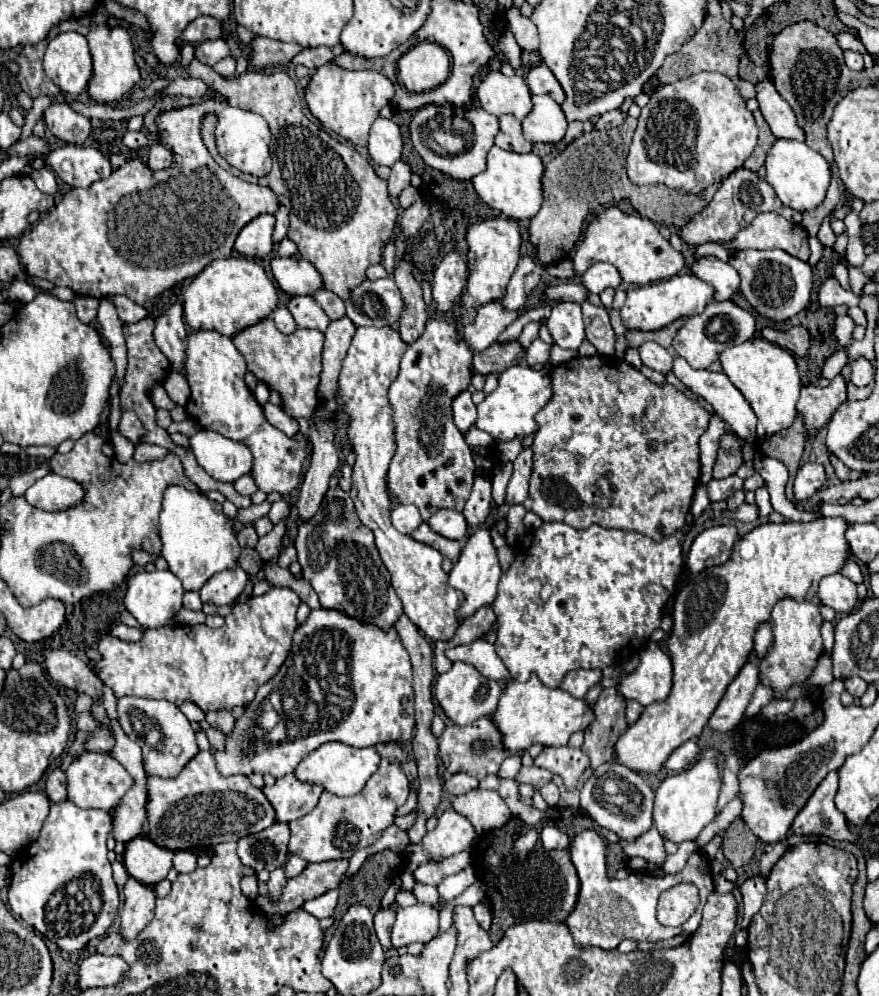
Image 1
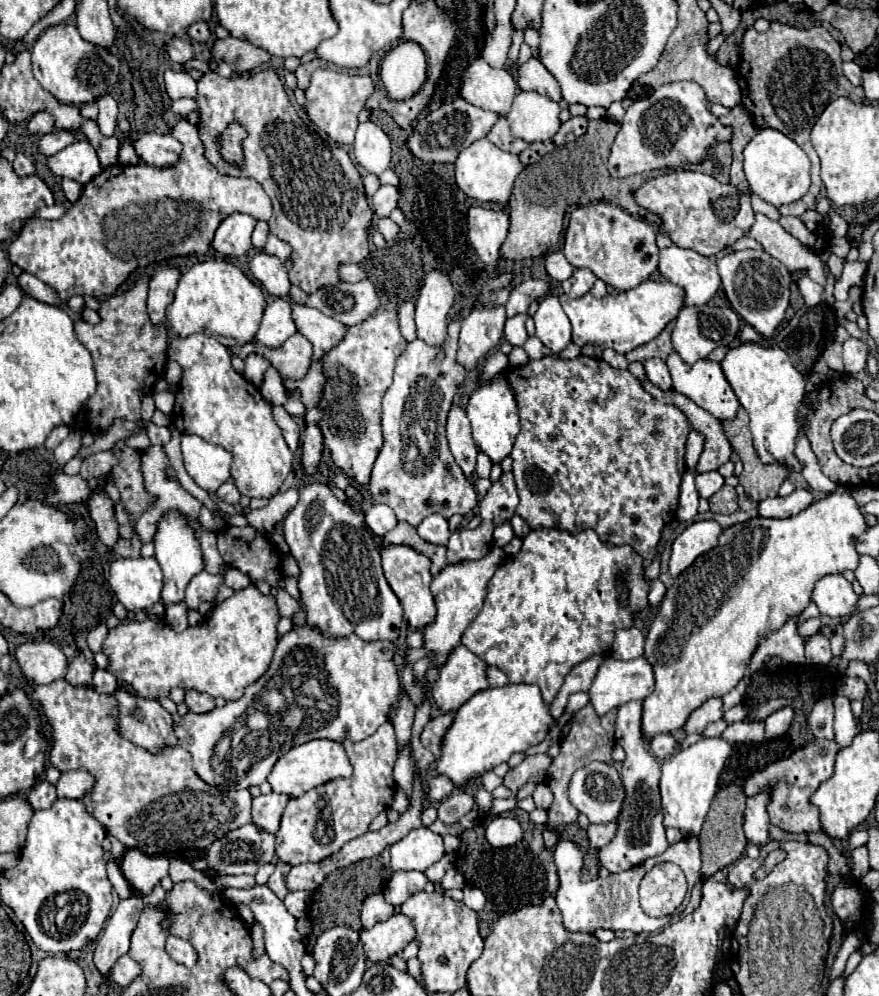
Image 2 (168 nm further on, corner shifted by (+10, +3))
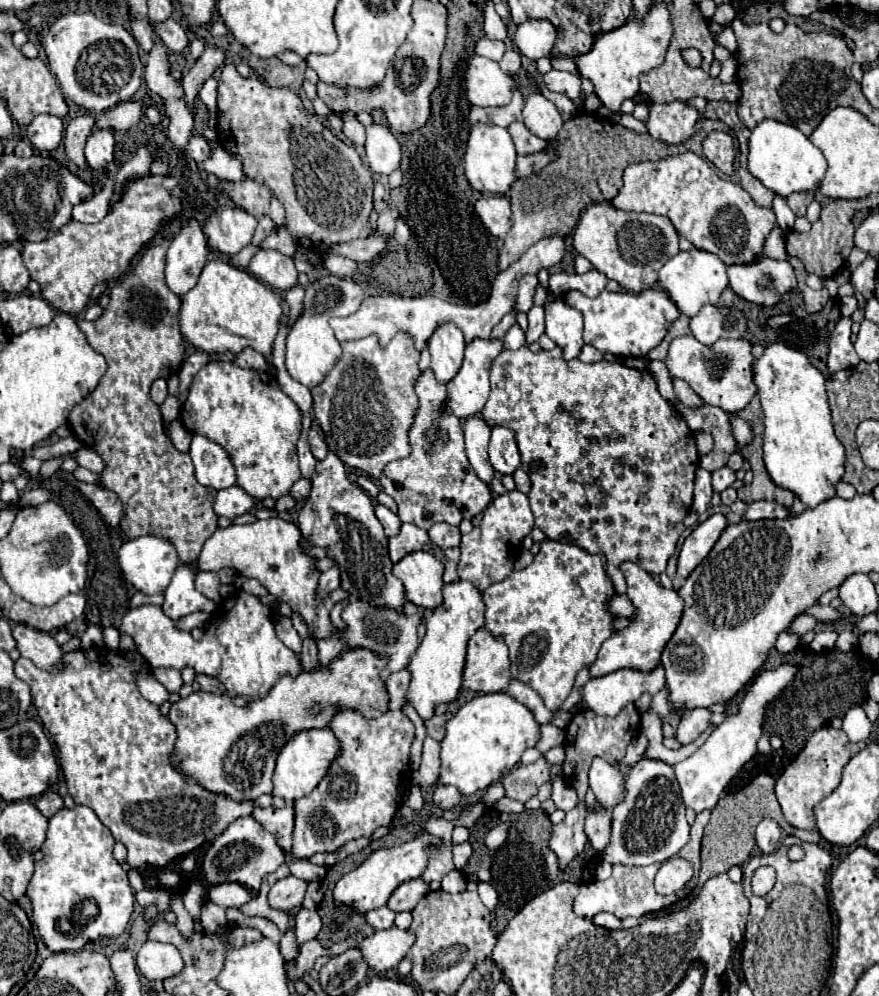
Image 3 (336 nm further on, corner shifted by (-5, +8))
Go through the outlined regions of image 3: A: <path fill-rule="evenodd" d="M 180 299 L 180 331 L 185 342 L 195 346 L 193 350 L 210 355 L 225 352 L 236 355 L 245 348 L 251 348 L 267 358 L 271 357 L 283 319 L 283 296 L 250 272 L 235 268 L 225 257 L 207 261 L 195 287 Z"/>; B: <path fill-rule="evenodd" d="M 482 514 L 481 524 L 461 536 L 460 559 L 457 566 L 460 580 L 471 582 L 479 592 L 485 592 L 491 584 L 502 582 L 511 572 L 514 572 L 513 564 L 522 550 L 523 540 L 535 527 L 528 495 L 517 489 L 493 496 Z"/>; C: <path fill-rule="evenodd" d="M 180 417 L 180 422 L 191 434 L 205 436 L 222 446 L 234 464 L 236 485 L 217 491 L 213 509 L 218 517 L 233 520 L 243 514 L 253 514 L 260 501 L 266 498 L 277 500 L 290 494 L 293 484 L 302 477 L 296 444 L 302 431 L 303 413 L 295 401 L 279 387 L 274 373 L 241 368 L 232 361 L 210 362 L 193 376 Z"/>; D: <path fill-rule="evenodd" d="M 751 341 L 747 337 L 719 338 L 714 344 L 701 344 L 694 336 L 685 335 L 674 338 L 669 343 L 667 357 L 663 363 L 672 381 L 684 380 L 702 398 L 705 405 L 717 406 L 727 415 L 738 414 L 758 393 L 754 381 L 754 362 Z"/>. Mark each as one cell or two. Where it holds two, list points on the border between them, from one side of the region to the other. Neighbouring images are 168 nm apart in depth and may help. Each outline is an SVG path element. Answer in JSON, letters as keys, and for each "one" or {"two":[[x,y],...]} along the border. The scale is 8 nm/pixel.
{"A":"one","B":"one","C":{"two":[[236,485],[242,487],[257,503]]},"D":"one"}

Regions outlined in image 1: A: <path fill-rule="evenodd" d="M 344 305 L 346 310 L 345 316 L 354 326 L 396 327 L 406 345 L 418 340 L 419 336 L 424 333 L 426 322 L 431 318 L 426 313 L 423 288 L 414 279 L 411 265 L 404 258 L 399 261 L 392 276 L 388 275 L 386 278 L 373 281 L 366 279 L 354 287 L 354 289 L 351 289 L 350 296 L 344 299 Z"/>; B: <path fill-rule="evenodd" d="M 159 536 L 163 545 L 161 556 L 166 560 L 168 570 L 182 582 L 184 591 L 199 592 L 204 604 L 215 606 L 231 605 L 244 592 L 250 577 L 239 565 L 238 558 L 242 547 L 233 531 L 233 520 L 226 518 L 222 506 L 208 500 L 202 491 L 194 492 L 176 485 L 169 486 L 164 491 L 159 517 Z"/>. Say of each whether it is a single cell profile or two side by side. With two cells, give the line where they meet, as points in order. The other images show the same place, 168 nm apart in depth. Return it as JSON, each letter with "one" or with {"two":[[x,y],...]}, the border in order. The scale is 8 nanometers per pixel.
{"A":{"two":[[392,276],[402,301],[396,326]]},"B":{"two":[[238,565],[214,573],[199,588],[199,591]]}}

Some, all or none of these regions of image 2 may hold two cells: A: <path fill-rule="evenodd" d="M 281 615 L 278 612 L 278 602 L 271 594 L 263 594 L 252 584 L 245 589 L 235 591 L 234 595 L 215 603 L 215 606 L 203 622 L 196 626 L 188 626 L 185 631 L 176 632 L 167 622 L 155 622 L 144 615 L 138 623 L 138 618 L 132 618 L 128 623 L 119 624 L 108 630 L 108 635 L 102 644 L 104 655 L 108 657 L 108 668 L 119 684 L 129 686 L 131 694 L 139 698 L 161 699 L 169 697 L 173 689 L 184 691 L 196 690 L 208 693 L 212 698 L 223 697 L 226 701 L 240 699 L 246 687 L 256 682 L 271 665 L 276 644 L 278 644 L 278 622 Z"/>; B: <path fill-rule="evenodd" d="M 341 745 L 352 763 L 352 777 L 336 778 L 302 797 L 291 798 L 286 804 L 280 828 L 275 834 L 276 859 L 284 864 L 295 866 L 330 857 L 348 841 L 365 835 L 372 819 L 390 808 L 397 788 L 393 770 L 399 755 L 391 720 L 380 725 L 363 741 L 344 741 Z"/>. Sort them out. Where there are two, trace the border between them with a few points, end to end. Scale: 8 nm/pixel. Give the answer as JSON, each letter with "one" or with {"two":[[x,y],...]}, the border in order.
{"A":"one","B":"one"}

